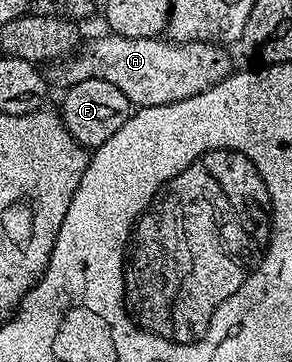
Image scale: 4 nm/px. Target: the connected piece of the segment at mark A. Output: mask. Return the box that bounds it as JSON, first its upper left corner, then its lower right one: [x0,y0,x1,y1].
[45,35,233,109]

